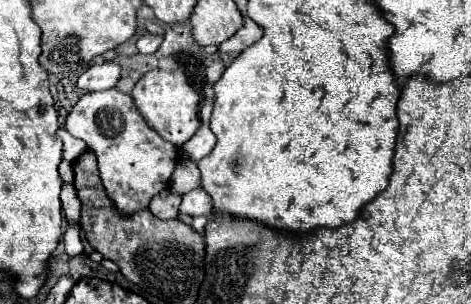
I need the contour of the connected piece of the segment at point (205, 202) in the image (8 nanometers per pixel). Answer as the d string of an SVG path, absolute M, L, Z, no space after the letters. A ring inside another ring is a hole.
M198 188L198 190L192 190L188 194L182 196L182 204L180 204L180 210L178 210L178 216L212 216L214 212L214 206L212 206L212 200L210 196Z

